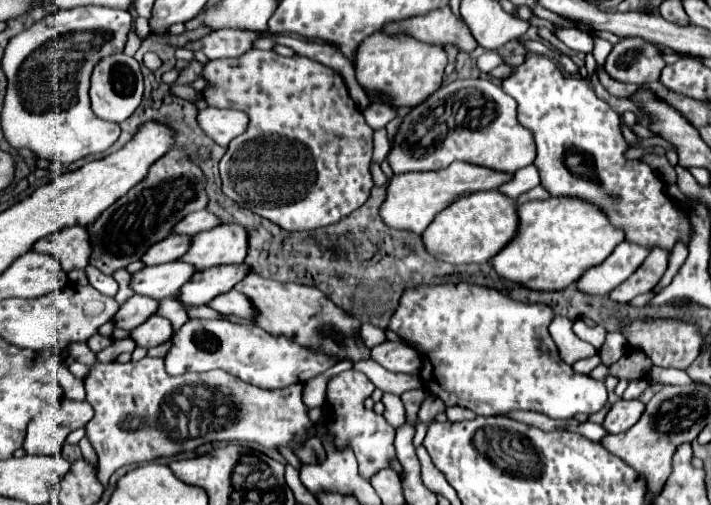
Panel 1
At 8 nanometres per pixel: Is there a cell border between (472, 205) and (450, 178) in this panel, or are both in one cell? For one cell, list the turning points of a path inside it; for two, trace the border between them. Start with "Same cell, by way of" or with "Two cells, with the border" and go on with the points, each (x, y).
Two cells, with the border (422, 234), (446, 207), (455, 203), (458, 199), (472, 195), (472, 193), (478, 193), (478, 191), (499, 189)

